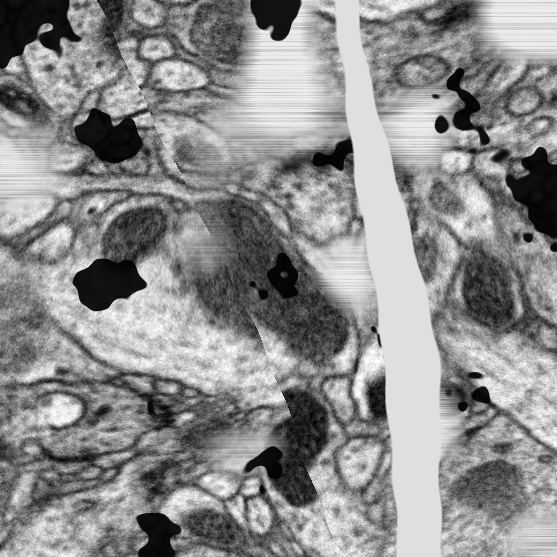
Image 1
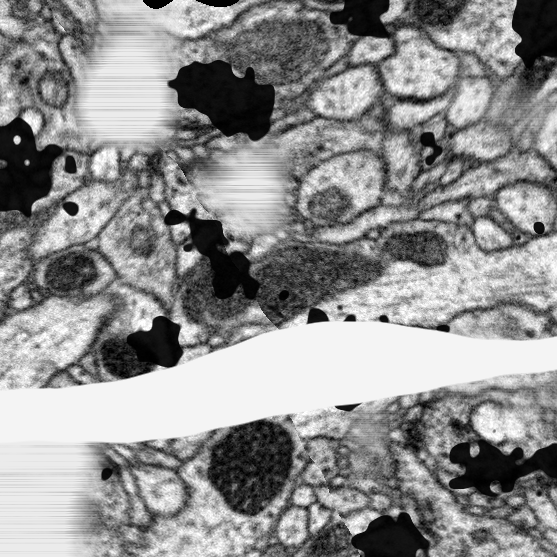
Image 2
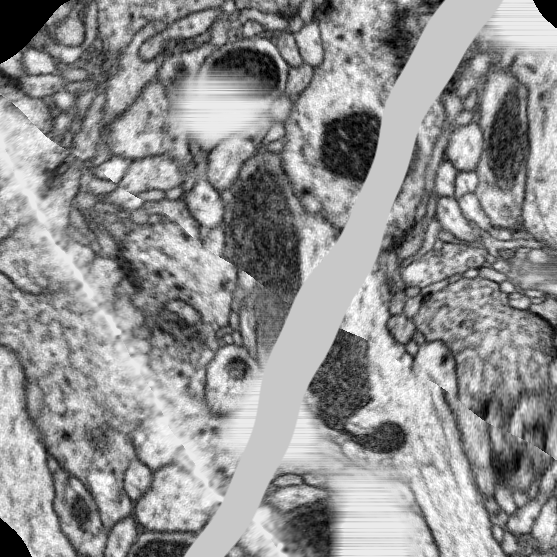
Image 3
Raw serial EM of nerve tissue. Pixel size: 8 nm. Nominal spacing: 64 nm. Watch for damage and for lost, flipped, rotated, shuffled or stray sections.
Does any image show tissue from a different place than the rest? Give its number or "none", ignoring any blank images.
none

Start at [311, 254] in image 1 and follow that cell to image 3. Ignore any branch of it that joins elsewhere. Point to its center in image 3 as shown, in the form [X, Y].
[226, 158]

